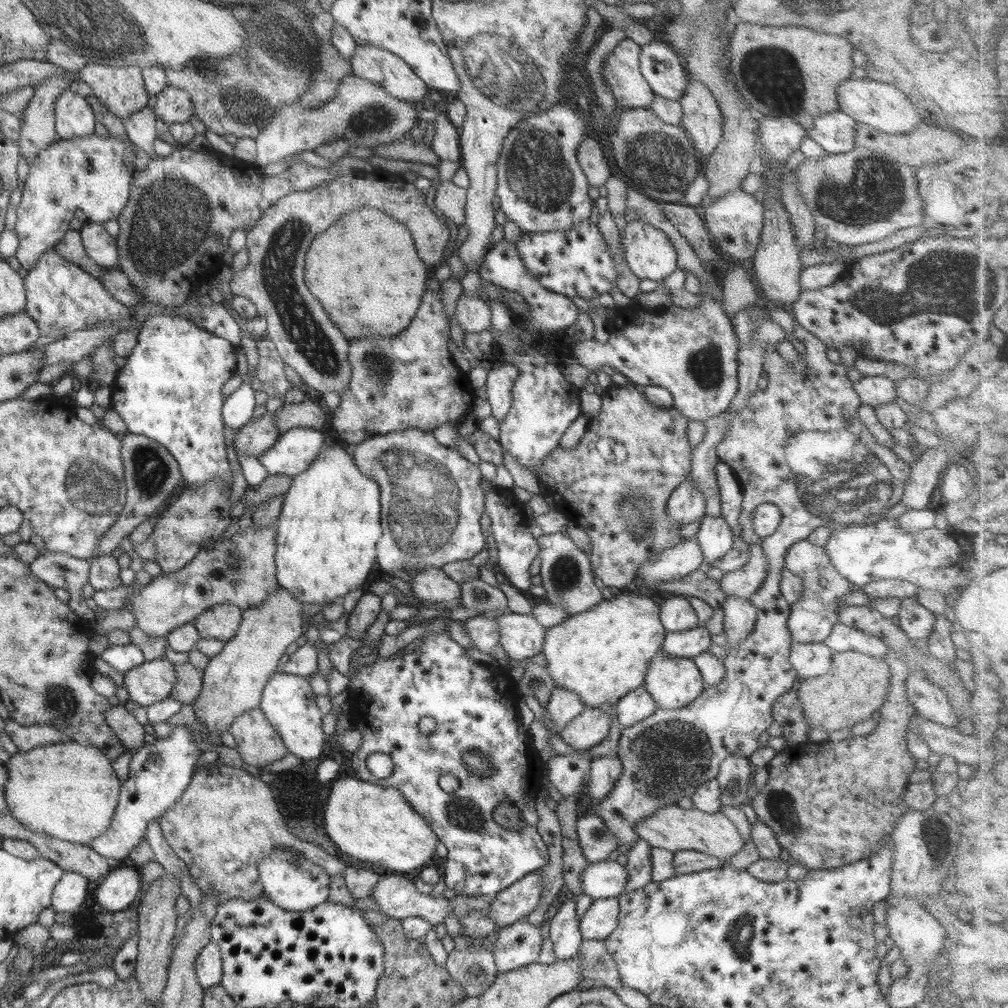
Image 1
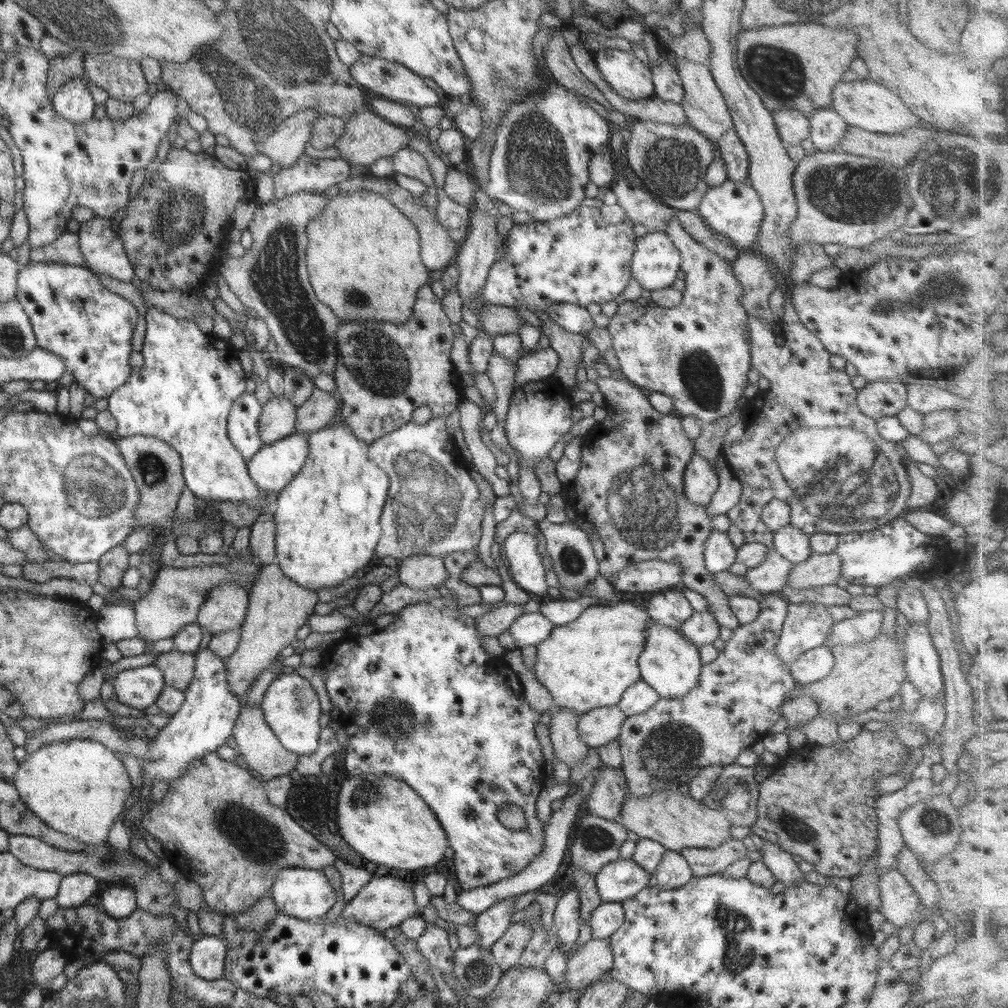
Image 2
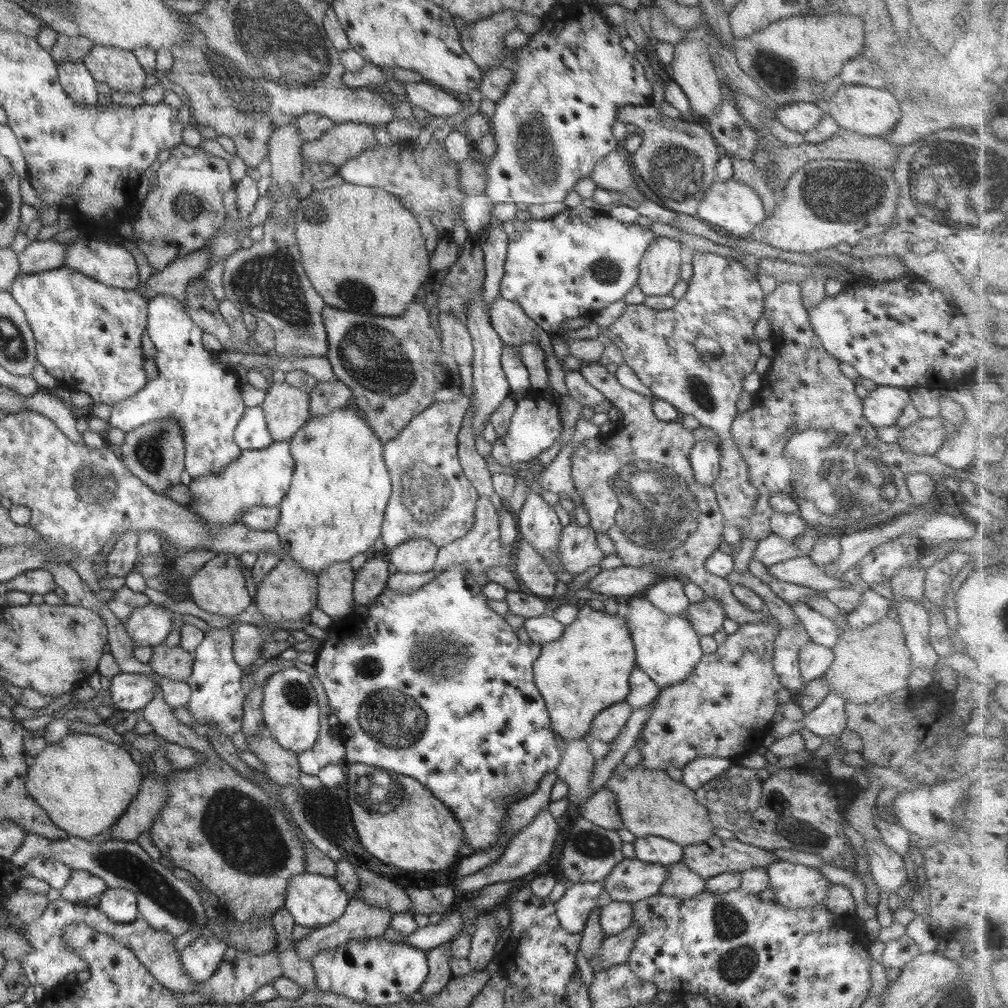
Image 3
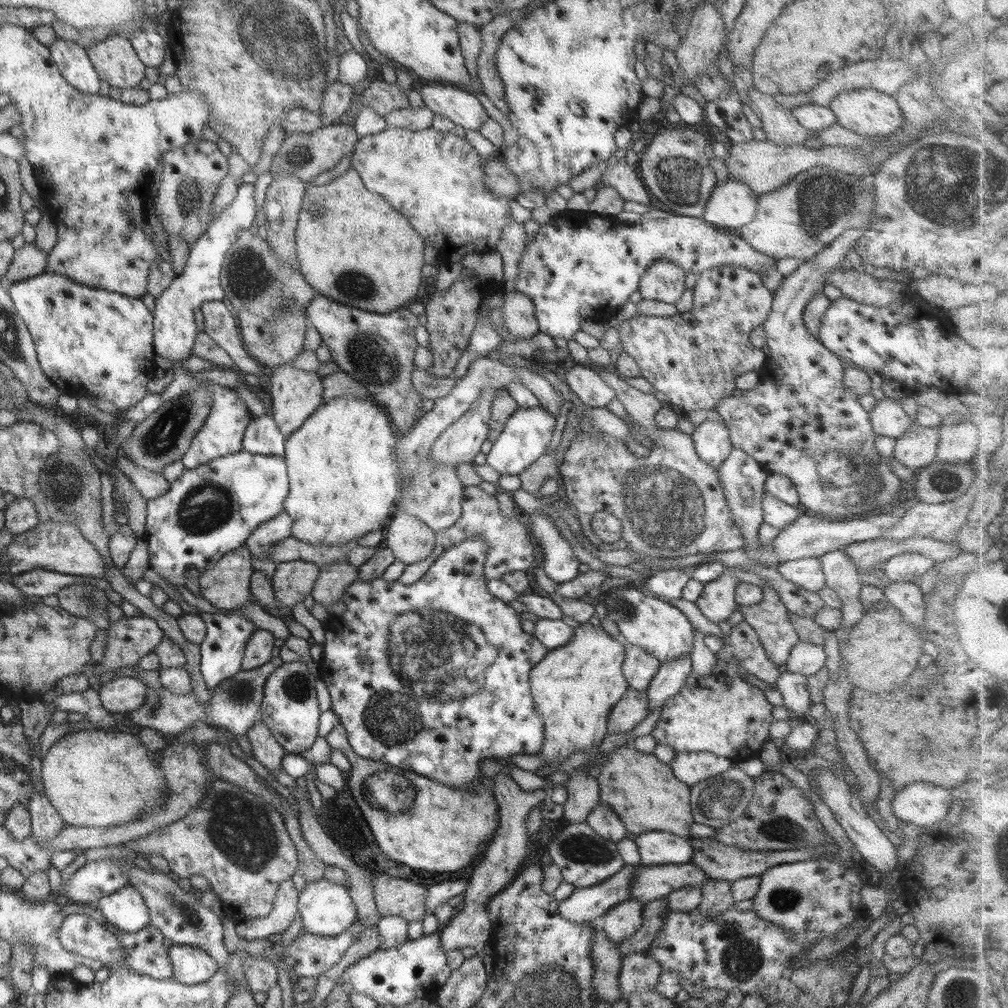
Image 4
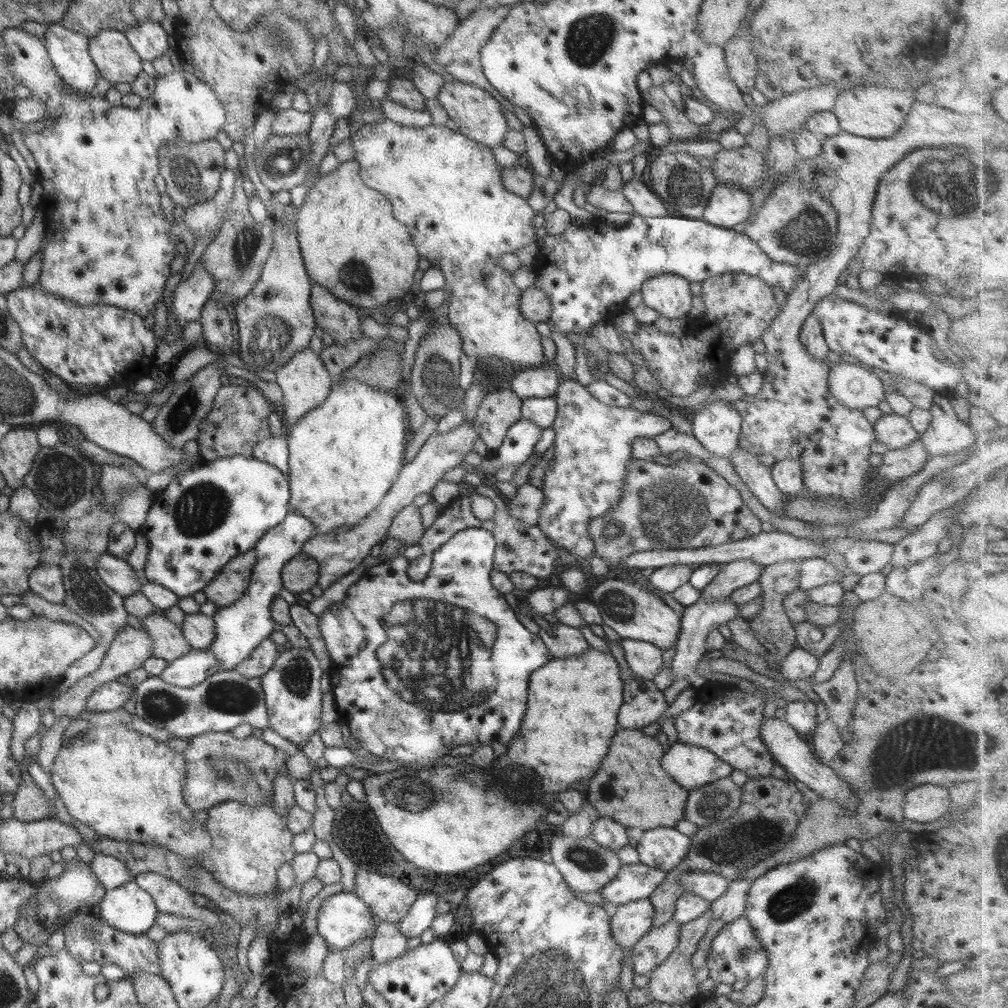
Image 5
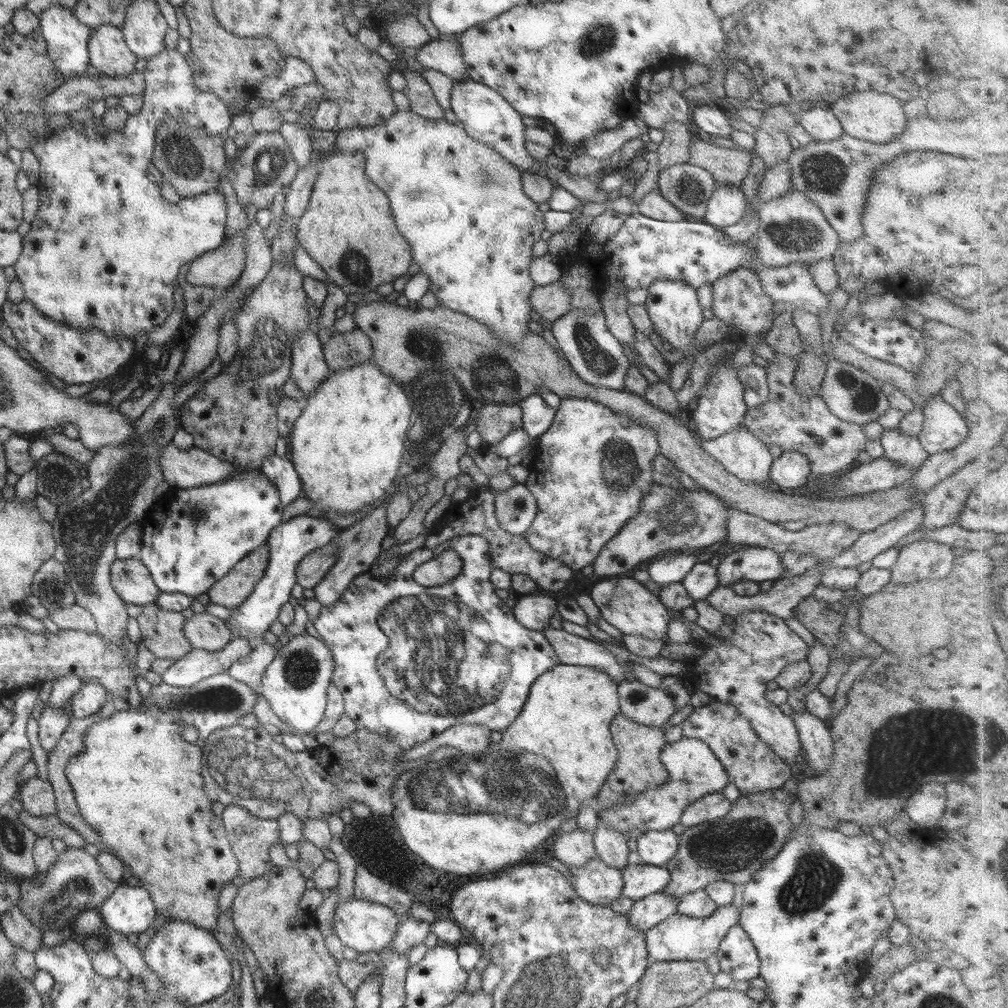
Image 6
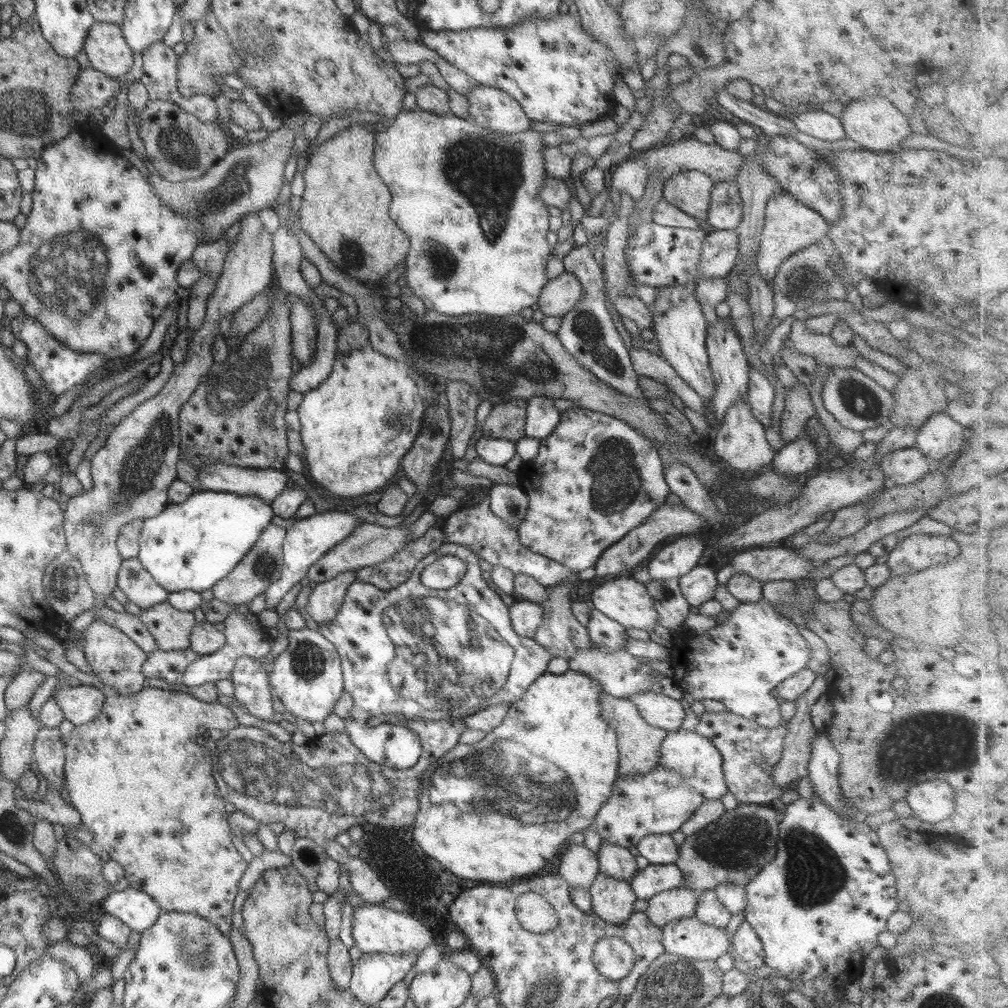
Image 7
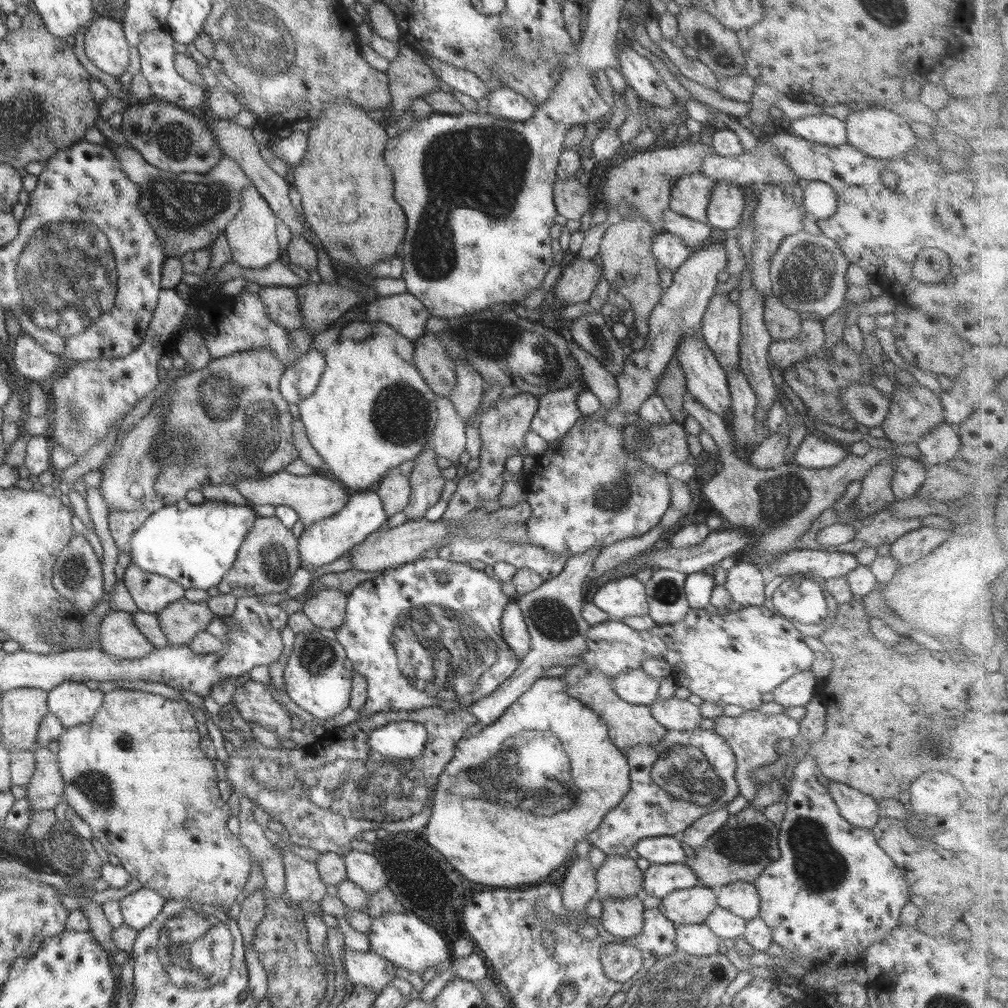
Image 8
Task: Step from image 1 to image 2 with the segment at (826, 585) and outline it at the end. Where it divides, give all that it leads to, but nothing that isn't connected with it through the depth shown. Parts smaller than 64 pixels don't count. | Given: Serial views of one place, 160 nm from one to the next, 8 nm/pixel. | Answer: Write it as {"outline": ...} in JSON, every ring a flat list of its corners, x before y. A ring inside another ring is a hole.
{"outline":[[790,523,773,531,772,548,794,565,808,560,813,553,809,535,804,534],[790,604,790,612,776,646,778,658,788,667,804,652,824,644,834,623,829,606,825,604]]}

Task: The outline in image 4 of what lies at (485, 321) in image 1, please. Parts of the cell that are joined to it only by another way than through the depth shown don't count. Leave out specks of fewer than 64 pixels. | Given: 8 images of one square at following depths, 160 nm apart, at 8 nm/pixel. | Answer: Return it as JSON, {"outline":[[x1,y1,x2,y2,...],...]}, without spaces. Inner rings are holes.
{"outline":[[518,291,504,293,501,316,513,340,529,339,539,332,539,324,534,314,534,303,528,296]]}

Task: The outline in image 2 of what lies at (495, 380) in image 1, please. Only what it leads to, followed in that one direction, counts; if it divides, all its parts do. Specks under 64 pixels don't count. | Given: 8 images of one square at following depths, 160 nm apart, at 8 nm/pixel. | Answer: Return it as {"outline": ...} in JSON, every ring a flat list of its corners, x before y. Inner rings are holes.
{"outline":[[552,347,528,351,516,364,515,390,522,387,522,384,554,377,560,361,558,353]]}

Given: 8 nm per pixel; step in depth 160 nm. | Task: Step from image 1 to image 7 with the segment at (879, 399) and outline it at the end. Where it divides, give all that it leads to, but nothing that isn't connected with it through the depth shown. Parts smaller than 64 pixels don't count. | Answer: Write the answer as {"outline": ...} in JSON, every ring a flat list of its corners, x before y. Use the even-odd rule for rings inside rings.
{"outline":[[900,448,882,455,879,466,890,485,905,485,920,480,930,472,927,456,918,448]]}

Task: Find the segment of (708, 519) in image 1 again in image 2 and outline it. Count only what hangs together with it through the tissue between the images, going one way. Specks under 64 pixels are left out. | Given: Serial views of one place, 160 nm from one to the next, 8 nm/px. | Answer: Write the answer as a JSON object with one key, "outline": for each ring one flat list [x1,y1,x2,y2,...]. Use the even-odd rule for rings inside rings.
{"outline":[[714,529,703,544,703,557,708,572,728,571,735,562,736,546,730,541,728,533]]}

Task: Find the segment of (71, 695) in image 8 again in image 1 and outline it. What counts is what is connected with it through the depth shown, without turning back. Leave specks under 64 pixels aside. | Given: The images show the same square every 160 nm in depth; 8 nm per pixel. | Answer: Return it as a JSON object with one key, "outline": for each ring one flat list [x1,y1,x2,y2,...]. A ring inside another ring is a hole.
{"outline":[[164,658,146,661,123,677,129,700,147,707,171,696,177,672,175,664]]}

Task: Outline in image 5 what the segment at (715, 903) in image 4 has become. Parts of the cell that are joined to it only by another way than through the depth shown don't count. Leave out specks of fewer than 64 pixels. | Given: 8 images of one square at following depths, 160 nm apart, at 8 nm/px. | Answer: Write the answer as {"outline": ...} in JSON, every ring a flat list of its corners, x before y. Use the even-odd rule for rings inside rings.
{"outline":[[712,905,708,908,708,912,704,912,696,920,682,925,681,935,676,948,658,968,648,973,649,982,646,992,650,994,654,1001,681,1005,691,1001,696,996,701,996,701,984,695,979,696,968,689,964,692,955,696,951,698,942,708,932,708,927,711,925,710,921,712,921]]}

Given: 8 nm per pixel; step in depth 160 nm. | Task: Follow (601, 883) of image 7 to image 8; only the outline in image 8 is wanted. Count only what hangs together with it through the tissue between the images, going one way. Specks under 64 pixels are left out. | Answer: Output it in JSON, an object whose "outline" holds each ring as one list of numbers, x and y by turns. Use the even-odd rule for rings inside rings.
{"outline":[[640,896,628,900,604,900,602,902,602,929,610,934,629,939,641,933,644,927,644,906]]}

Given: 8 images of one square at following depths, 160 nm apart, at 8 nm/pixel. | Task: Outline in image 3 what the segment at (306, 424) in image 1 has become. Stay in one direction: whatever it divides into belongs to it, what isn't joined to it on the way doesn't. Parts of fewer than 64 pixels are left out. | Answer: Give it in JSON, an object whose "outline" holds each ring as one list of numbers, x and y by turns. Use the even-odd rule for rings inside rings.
{"outline":[[338,380,318,383,310,392,311,419,351,405,352,401,352,392,344,383]]}

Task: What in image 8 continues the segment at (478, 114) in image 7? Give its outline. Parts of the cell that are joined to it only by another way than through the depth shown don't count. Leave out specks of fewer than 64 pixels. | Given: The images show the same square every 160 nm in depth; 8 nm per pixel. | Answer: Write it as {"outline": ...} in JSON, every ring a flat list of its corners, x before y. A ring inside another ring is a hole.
{"outline":[[500,86,487,94,487,113,492,116,502,116,512,122,524,122,532,118,537,107,522,94,511,88]]}

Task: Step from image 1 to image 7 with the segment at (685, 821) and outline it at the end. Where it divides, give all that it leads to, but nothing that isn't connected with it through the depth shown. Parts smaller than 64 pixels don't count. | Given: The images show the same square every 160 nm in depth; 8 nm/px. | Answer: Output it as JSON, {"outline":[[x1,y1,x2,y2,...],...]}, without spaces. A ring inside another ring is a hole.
{"outline":[[605,692,601,694,599,703,602,718,617,734,617,746,620,753,619,778,625,778,629,774,646,774,658,766,661,761,659,748,668,732,662,728,650,726,629,699,616,698]]}

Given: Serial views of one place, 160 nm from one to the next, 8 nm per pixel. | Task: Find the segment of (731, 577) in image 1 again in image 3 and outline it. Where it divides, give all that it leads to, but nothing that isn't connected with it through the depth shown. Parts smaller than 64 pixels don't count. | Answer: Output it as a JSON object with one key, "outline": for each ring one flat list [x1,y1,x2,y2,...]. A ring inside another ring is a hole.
{"outline":[[808,555,773,564,768,567,768,572,784,583,807,586,818,592,839,588,855,589,848,581,826,576]]}

